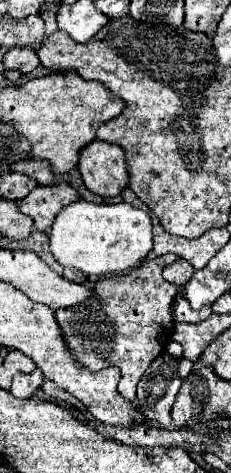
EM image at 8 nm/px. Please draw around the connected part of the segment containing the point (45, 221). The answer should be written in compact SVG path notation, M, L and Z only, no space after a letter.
M59 183L59 185L51 185L51 187L39 185L25 199L21 199L17 203L17 207L21 213L25 213L33 219L33 227L37 231L49 231L57 213L65 205L69 205L77 199L79 199L79 193L67 183Z

